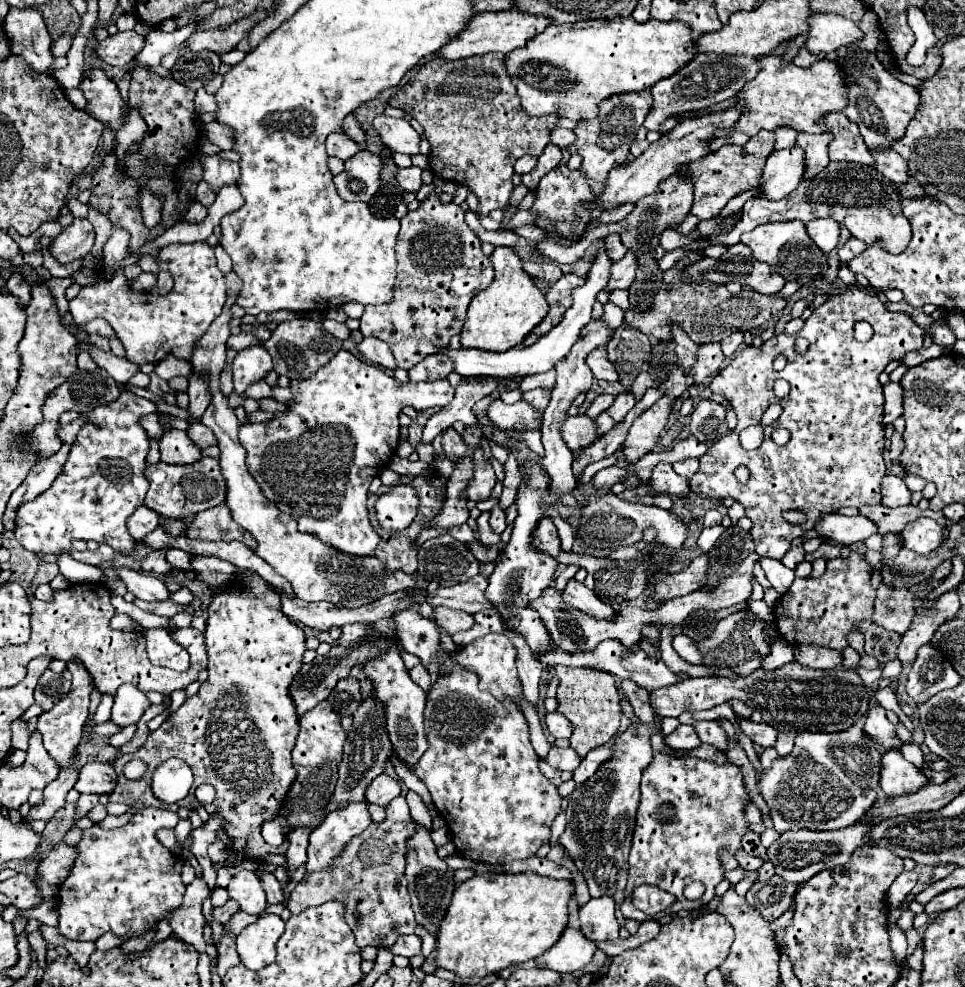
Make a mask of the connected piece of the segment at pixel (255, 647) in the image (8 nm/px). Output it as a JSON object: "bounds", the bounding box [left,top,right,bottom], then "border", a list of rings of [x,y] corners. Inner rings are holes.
{"bounds":[108,573,306,859],"border":[[[248,573],[232,589],[214,595],[208,613],[204,643],[210,675],[206,683],[202,683],[194,697],[188,697],[184,705],[172,711],[162,727],[152,731],[142,749],[134,753],[134,757],[148,765],[140,781],[122,779],[122,767],[118,767],[118,761],[114,763],[118,785],[108,801],[126,803],[136,809],[196,809],[200,803],[194,797],[194,789],[208,783],[216,789],[216,801],[212,807],[204,807],[210,815],[220,811],[226,821],[224,833],[238,857],[262,859],[268,853],[286,855],[288,837],[282,847],[270,847],[260,837],[260,827],[264,821],[278,817],[278,809],[282,809],[282,801],[296,777],[290,753],[296,745],[298,715],[290,697],[290,681],[302,667],[306,651],[304,631],[280,611],[278,593],[262,577]],[[170,757],[186,761],[194,771],[188,797],[176,805],[158,801],[150,791],[154,769]]]}

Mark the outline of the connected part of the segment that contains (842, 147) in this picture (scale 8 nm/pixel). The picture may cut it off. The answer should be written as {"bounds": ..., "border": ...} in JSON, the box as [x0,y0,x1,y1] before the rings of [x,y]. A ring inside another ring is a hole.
{"bounds":[824,113,874,165],"border":[[[830,113],[826,115],[824,123],[834,135],[830,143],[830,161],[854,161],[862,165],[874,165],[874,157],[864,145],[858,125],[854,125],[844,113]]]}

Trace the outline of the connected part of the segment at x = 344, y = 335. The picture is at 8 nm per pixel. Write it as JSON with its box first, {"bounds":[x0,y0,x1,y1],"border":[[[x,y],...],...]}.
{"bounds":[322,319,350,341],"border":[[[326,319],[326,321],[322,321],[322,325],[324,325],[332,335],[336,335],[336,337],[342,339],[342,341],[346,341],[346,339],[350,337],[350,329],[348,329],[346,323],[338,323],[338,321]]]}

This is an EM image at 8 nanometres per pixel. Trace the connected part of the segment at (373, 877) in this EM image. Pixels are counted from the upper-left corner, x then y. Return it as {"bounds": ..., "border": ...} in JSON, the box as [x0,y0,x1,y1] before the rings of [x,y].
{"bounds":[290,795,416,949],"border":[[[400,795],[386,807],[386,821],[372,823],[360,835],[352,837],[350,843],[346,843],[346,849],[342,849],[342,857],[338,857],[330,869],[304,875],[290,893],[290,913],[302,913],[304,909],[318,907],[326,901],[342,901],[346,907],[344,919],[360,949],[368,945],[390,947],[400,935],[414,933],[416,921],[404,879],[408,851],[406,841],[414,835],[414,831],[416,823],[410,817],[404,795]]]}

